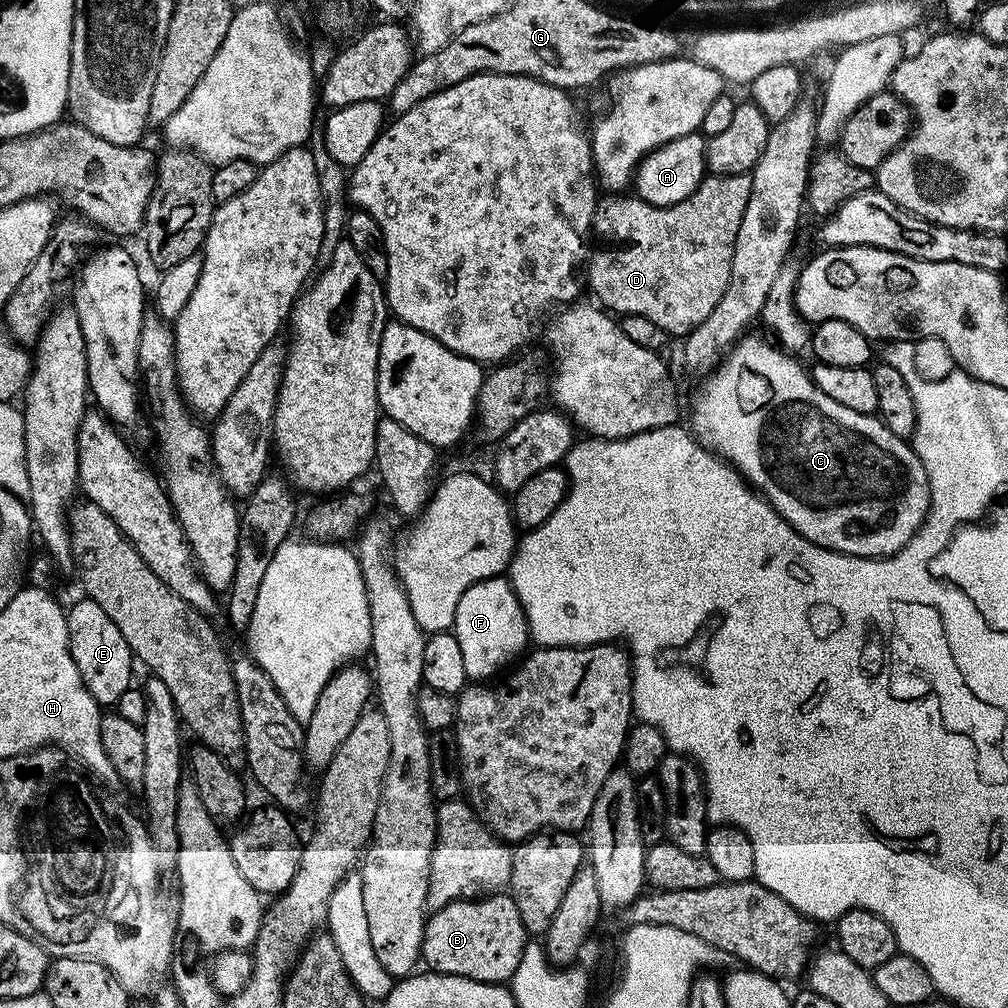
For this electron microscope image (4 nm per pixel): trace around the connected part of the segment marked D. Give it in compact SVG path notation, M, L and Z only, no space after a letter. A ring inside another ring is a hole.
M734 174L733 176L714 176L705 175L703 182L682 202L674 206L659 208L653 204L647 204L635 194L608 194L597 203L596 216L592 220L592 231L594 233L594 251L586 261L586 284L592 287L595 303L599 307L612 314L629 316L630 314L642 314L642 318L650 318L662 330L668 332L669 337L687 337L688 333L693 332L699 324L706 322L710 314L714 311L714 306L722 302L722 294L726 294L726 286L730 282L730 266L734 262L734 242L738 238L738 230L742 226L742 214L746 214L746 202L750 202L750 186L752 177L748 174Z

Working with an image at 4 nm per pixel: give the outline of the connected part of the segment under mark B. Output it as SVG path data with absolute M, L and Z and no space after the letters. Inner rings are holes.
M511 895L485 896L488 896L485 900L458 899L427 917L420 954L431 971L445 976L465 976L483 984L511 981L526 943L524 923Z

